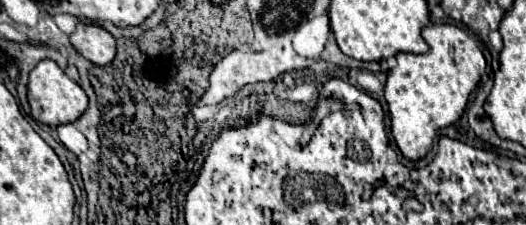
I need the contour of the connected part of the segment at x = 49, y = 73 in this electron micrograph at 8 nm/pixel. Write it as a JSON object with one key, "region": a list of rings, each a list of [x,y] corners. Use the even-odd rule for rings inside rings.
{"region":[[[49,59],[41,61],[31,71],[27,99],[29,99],[29,105],[31,105],[33,119],[37,119],[37,121],[41,121],[49,127],[57,127],[57,125],[63,125],[63,123],[73,123],[89,107],[89,99],[85,95],[85,91],[75,81],[71,81],[55,61],[49,61]]]}

